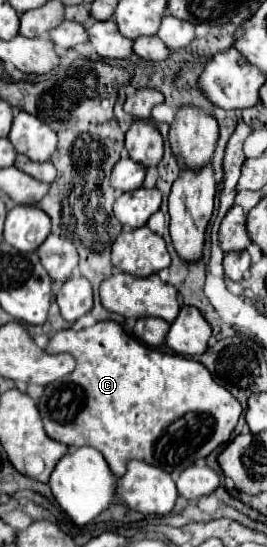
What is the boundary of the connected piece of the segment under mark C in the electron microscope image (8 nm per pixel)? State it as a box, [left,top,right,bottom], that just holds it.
[38,321,242,477]

